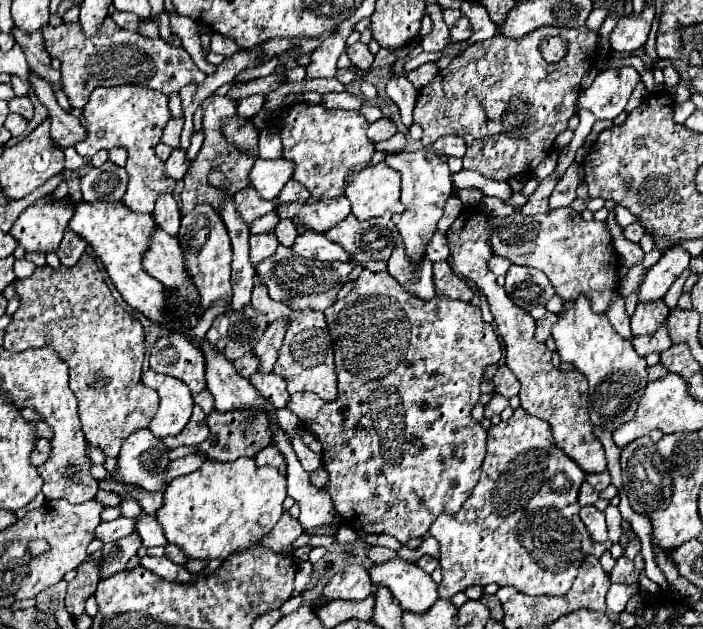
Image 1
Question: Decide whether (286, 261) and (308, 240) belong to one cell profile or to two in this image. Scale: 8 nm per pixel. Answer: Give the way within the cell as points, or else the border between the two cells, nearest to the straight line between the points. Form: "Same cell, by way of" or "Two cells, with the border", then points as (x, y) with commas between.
Two cells, with the border (289, 247), (289, 249), (292, 252), (294, 252), (294, 254), (302, 256), (302, 258), (309, 258), (310, 260), (335, 262), (348, 261), (351, 259)

